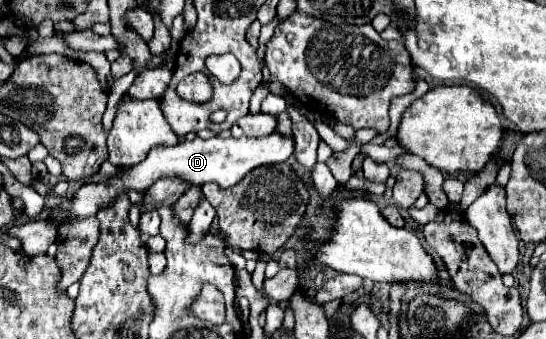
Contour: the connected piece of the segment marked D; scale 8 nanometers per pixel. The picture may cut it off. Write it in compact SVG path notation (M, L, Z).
M271 133L261 139L251 139L251 137L213 137L213 139L185 139L179 141L173 147L153 147L149 155L135 167L119 167L117 175L111 175L105 181L97 183L83 183L67 201L69 209L63 209L57 205L49 215L47 221L53 223L57 229L59 225L67 223L67 219L87 219L95 217L101 209L107 209L119 195L125 195L129 191L135 191L143 195L151 183L163 177L177 177L183 179L189 185L205 185L205 183L217 183L219 187L233 187L239 183L251 169L259 165L271 165L271 163L283 163L291 153L293 153L293 139L281 137L279 133Z

